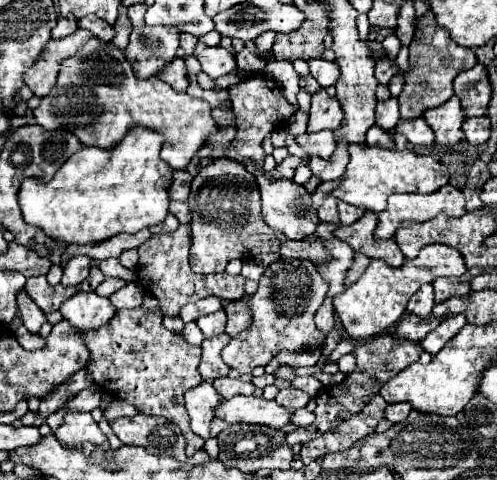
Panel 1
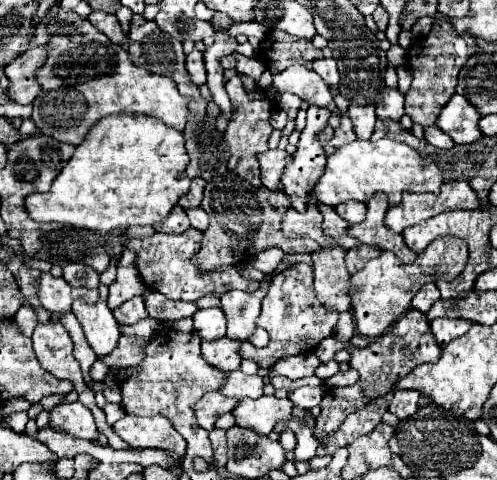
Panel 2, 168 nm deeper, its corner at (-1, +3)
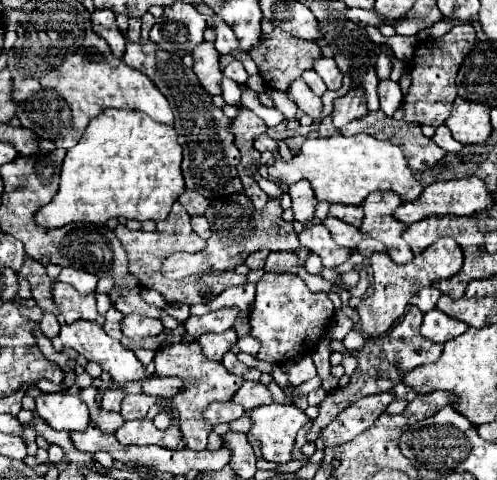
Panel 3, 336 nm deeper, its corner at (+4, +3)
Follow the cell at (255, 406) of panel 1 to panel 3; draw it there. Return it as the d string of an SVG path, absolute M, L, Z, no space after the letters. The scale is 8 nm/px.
M271 404L251 410L249 416L253 420L251 434L261 440L263 458L275 464L293 460L295 436L309 422L305 412L291 404Z

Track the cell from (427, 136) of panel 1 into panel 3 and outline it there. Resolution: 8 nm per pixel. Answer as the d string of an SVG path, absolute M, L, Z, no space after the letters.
M445 124L437 128L437 132L435 132L433 140L437 142L437 146L441 146L441 148L443 148L443 150L447 150L447 152L459 152L459 150L463 148L463 144L461 144L461 142L457 142L457 140L451 136L451 132L449 132L449 128L447 128Z

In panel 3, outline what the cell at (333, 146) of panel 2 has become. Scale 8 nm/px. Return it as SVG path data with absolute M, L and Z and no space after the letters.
M351 88L345 96L335 98L335 102L333 102L333 114L331 114L335 128L341 130L351 120L363 118L369 112L365 104L367 104L367 94L361 88Z

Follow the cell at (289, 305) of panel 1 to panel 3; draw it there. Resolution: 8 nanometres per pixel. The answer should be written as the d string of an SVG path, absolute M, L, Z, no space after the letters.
M265 272L257 282L257 296L249 316L251 336L261 342L257 358L271 364L281 364L291 358L311 354L319 338L329 330L333 314L335 308L329 296L325 292L311 292L297 274Z

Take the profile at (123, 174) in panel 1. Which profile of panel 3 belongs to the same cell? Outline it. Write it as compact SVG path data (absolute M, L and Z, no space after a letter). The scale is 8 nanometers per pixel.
M107 108L89 122L81 140L71 150L67 150L59 190L53 202L39 210L35 222L43 228L61 228L69 222L105 224L111 218L127 218L141 222L163 220L171 212L173 202L185 192L181 160L183 148L177 142L177 132L173 126L155 122L145 112Z

